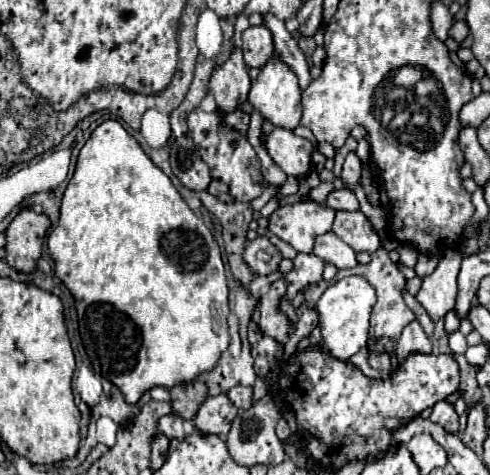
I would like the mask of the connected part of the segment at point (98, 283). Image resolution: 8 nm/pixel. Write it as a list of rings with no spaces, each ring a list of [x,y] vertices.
[[[114,119],[104,121],[92,131],[90,139],[86,141],[86,145],[82,147],[82,151],[78,155],[74,175],[68,181],[68,187],[64,191],[60,221],[48,235],[48,251],[54,259],[56,275],[62,279],[62,283],[70,289],[70,293],[76,299],[80,337],[82,337],[86,355],[92,363],[92,369],[94,371],[98,369],[98,373],[102,377],[112,381],[122,391],[126,403],[136,403],[144,391],[148,391],[156,385],[170,389],[174,385],[188,383],[188,381],[196,379],[204,371],[210,371],[230,343],[228,325],[226,325],[228,285],[226,285],[226,275],[224,275],[224,263],[220,257],[220,247],[218,247],[212,231],[196,231],[198,221],[200,221],[198,215],[186,205],[186,201],[176,191],[172,181],[150,161],[150,157],[142,151],[138,141],[132,135],[128,135],[126,129],[118,121],[114,121]]]

